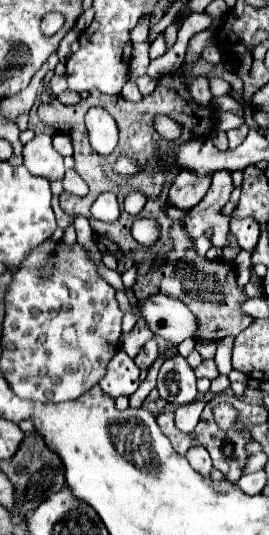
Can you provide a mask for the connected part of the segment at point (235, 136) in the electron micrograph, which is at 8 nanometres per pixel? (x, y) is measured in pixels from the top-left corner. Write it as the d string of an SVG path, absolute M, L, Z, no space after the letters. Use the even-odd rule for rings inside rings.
M243 124L243 126L235 128L235 130L229 130L227 136L229 136L229 148L233 150L233 148L237 148L237 146L245 140L245 136L247 136L247 126Z

